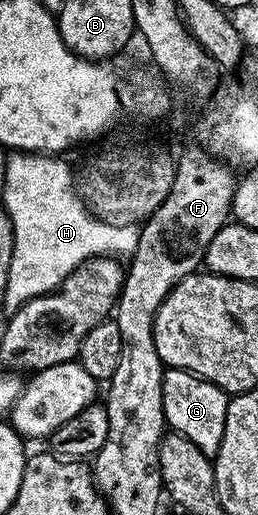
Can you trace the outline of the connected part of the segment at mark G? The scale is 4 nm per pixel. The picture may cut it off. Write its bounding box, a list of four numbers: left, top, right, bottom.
[162,367,229,457]

